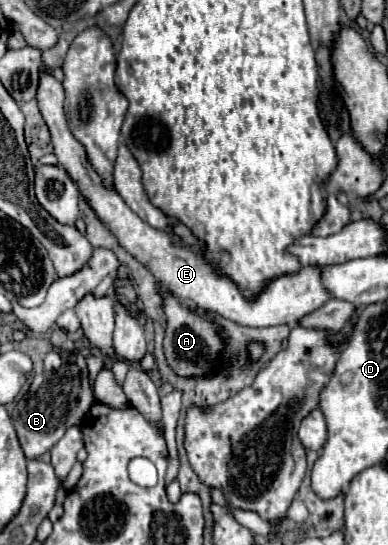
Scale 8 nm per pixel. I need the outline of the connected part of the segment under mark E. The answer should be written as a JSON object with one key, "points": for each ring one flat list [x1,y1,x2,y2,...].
{"points":[[42,73,40,75,40,87,38,87,38,107,40,113,50,129,52,135,52,145,54,145,54,155,58,157,58,165,62,165,72,181,78,185,82,197,88,201,96,217,102,221,102,225,116,237,118,245,128,251,136,261,140,261,154,277,160,281,174,297,182,301,194,301,198,307,218,313,224,319,236,321,246,327,270,327,270,325,296,325,302,317,306,317,310,311,316,311,322,307,332,295,324,289,322,285,322,269,316,265,306,265,302,267,296,275,284,275,268,283,268,287,258,295,246,301,238,287,216,273,216,269,198,253,194,253,190,247,174,245,170,241,170,235,166,231,158,231,138,219,134,211,122,201,122,197,116,193,114,187,108,187,104,179,90,167,90,161,86,159,86,149,78,139,74,139,66,115,64,115,64,89,62,83,56,81,52,75]]}

